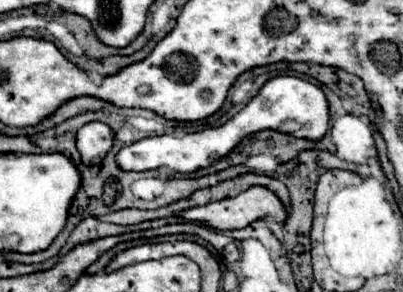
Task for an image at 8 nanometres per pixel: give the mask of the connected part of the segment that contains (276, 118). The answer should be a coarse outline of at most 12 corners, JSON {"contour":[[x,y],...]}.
{"contour":[[272,77],[224,125],[122,147],[122,171],[194,173],[266,129],[320,141],[322,89]]}

